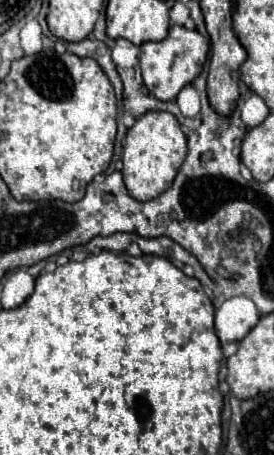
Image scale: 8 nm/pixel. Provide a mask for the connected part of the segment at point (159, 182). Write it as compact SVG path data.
M146 112L136 120L136 124L126 134L124 154L122 154L122 176L132 198L146 202L170 188L178 168L186 158L186 136L178 120L170 112Z

